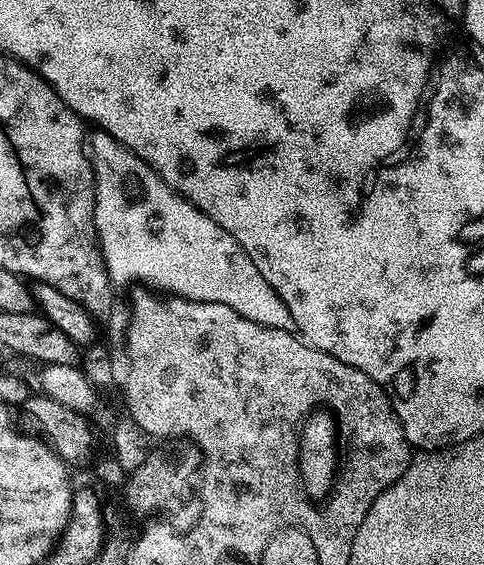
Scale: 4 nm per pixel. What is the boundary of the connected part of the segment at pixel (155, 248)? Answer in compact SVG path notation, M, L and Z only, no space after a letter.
M99 130L89 131L86 151L92 162L92 173L96 175L96 239L100 253L104 255L104 268L113 285L143 282L153 289L183 296L185 300L225 304L230 306L230 310L238 310L238 314L250 318L250 322L258 322L274 330L296 332L296 323L290 310L286 310L286 302L282 302L270 282L262 278L258 266L250 262L250 254L246 254L246 250L242 250L242 246L238 246L235 238L226 234L226 230L222 230L214 218L202 214L202 210L182 198L148 163L119 144L110 134Z

